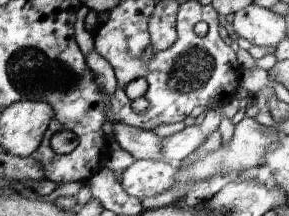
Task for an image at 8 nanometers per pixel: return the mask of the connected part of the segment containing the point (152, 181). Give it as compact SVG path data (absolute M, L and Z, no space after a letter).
M136 159L123 174L120 184L129 196L143 199L173 188L178 166L163 160Z

